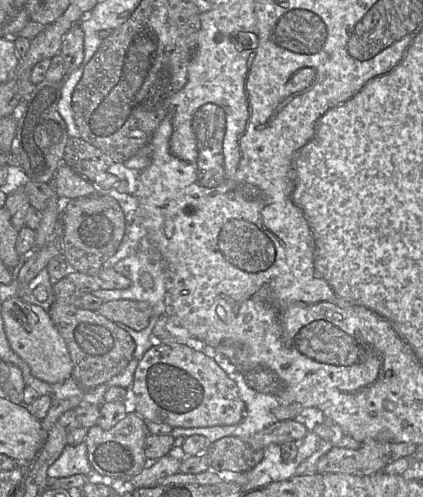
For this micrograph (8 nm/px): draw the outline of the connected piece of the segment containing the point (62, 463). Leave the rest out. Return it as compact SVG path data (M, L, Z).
M86 442L66 445L60 457L48 468L49 478L69 477L76 474L90 475L93 471L89 460Z

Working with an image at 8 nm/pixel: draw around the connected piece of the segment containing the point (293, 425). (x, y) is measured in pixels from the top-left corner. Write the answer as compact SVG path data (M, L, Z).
M287 419L278 421L271 426L252 434L245 440L254 449L265 449L270 444L283 444L284 442L302 439L307 434L307 428L304 424L294 420Z

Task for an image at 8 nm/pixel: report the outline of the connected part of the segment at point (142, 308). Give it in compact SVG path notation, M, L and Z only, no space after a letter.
M113 300L103 302L96 310L105 318L122 323L135 331L144 330L152 315L152 307L145 301Z

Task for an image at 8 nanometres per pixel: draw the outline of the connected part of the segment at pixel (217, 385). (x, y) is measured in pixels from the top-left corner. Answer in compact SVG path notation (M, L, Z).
M180 343L152 345L140 360L132 385L126 389L125 402L145 422L163 423L172 428L199 428L236 425L245 417L246 406L236 382L215 359Z

